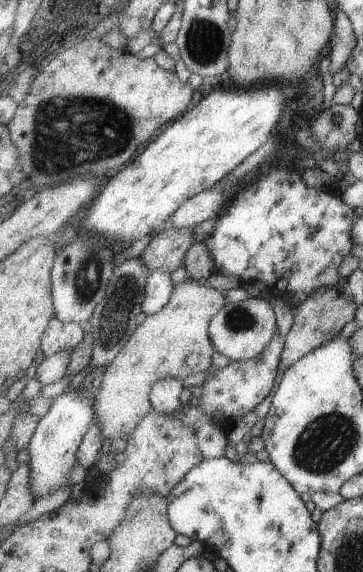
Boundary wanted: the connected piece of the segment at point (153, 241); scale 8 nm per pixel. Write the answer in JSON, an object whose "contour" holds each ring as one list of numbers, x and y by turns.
{"contour":[[171,226,152,236,140,258,143,265,149,268,149,273,157,270,173,273,183,267,186,253,195,243,193,230,180,230]]}

